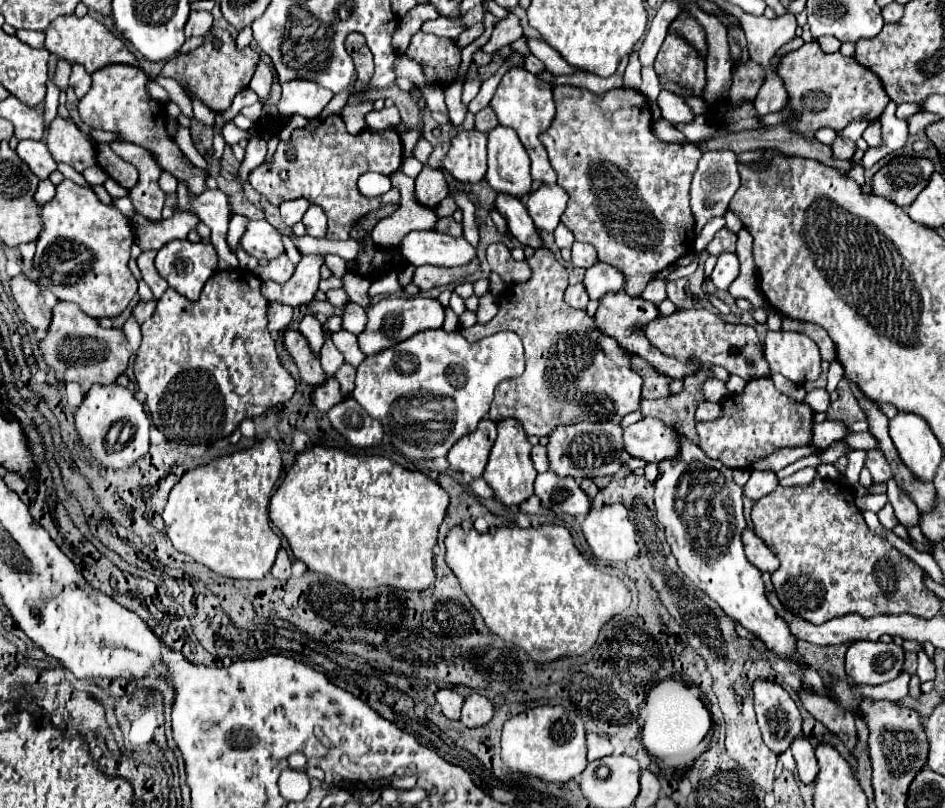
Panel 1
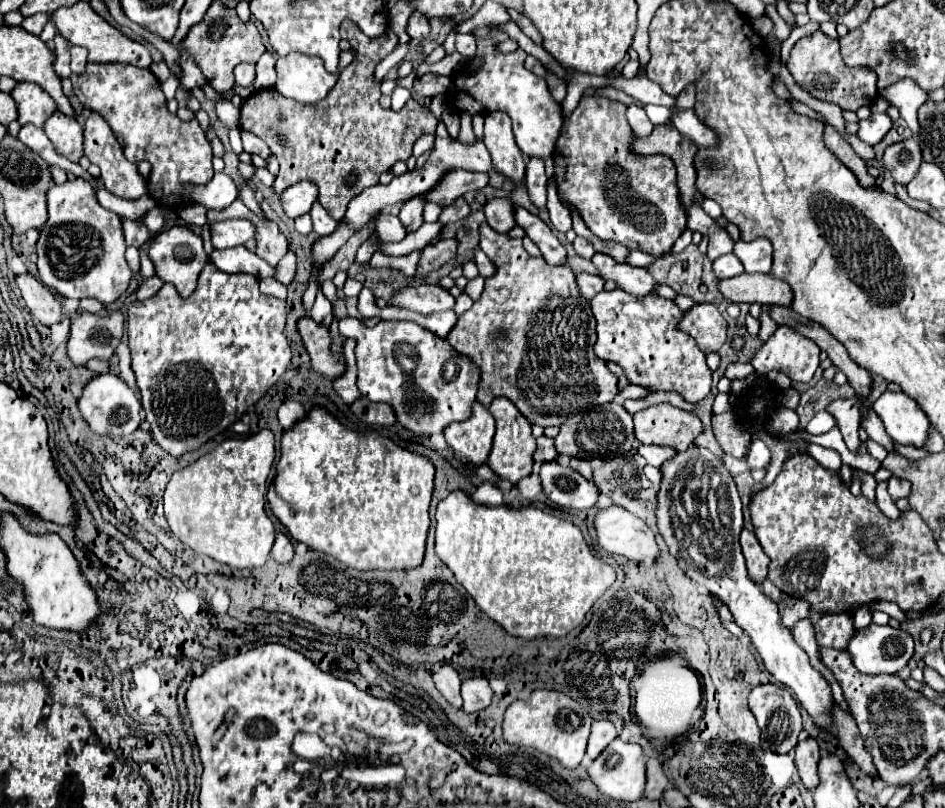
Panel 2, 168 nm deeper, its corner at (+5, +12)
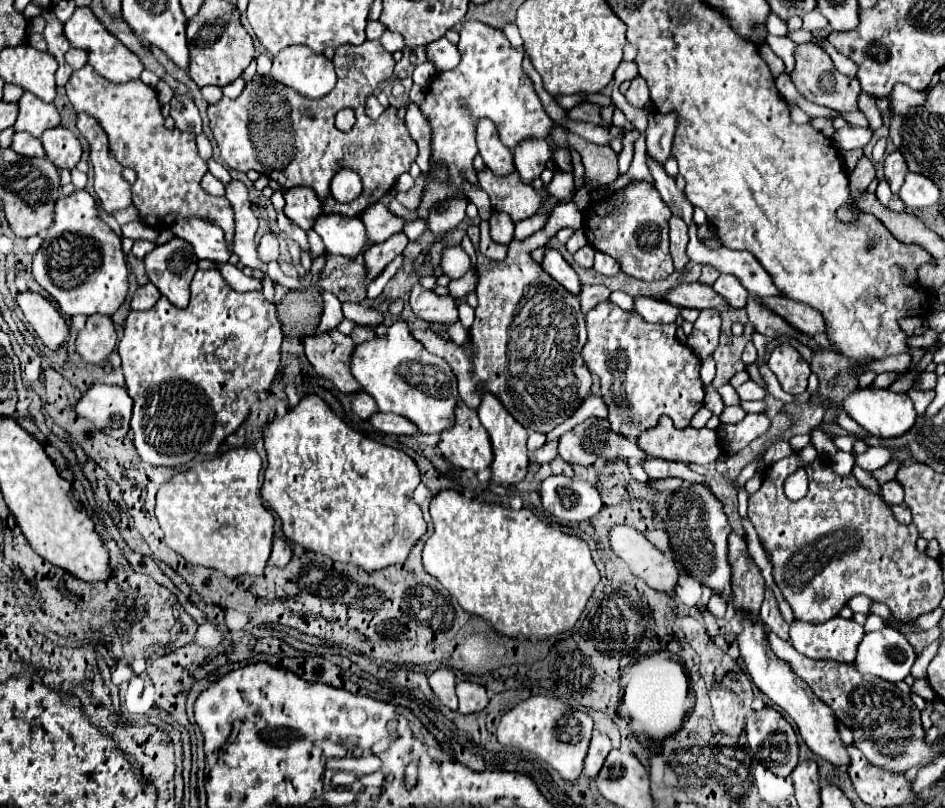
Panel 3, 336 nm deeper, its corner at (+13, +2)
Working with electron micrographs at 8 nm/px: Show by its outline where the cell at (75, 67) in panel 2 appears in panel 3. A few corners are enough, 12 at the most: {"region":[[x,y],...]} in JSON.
{"region":[[71,47],[65,59],[73,69],[87,63],[85,49]]}

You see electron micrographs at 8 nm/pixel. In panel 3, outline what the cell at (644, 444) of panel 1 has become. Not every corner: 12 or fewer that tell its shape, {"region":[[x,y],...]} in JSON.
{"region":[[669,417],[641,433],[639,447],[659,459],[713,463],[717,431],[675,429]]}

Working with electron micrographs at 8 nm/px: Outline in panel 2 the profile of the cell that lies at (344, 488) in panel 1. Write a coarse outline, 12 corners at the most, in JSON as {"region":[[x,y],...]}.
{"region":[[315,407],[267,491],[347,567],[423,563],[435,467]]}

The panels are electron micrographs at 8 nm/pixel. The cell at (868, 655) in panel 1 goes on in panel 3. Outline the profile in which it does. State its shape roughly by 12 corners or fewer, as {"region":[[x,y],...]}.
{"region":[[887,625],[865,633],[855,667],[899,683],[917,655]]}

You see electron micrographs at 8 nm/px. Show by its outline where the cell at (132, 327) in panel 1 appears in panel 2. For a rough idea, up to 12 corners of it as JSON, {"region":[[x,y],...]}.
{"region":[[140,251],[141,279],[155,277],[149,256]]}

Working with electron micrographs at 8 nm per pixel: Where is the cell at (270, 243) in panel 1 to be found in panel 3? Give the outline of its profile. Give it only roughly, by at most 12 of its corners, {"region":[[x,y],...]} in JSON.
{"region":[[179,217],[175,237],[199,259],[229,261],[223,231],[199,217]]}

